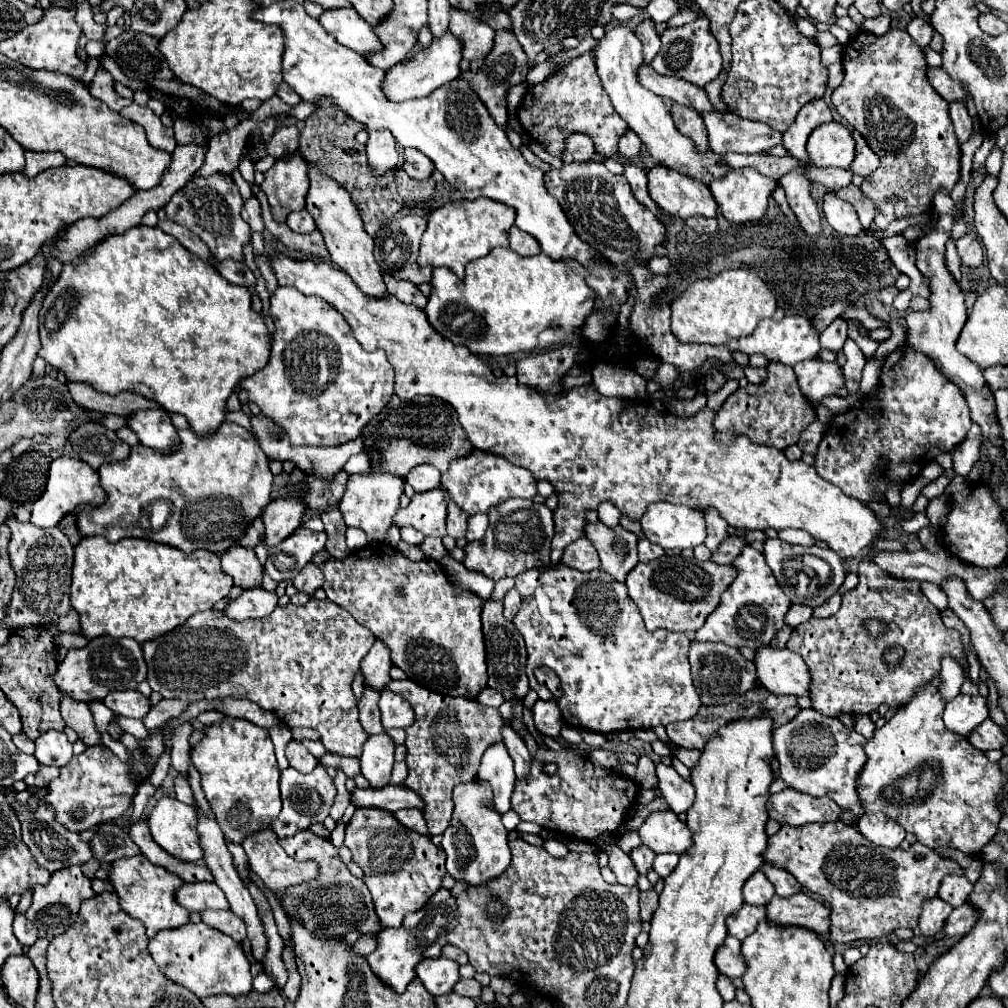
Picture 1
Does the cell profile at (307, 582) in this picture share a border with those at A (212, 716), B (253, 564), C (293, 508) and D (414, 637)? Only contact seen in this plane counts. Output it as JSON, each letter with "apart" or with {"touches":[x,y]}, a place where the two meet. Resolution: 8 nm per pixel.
{"A":"apart","B":"apart","C":"apart","D":{"touches":[323,576]}}

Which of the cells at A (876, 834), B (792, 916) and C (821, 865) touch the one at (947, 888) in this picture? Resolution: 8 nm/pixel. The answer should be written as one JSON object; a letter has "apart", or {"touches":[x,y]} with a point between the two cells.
{"A":"apart","B":"apart","C":{"touches":[943,879]}}

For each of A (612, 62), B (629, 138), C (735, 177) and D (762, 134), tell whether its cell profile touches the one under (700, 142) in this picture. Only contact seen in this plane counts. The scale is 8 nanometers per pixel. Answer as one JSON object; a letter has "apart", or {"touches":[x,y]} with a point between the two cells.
{"A":{"touches":[684,134]},"B":"apart","C":"apart","D":{"touches":[707,133]}}

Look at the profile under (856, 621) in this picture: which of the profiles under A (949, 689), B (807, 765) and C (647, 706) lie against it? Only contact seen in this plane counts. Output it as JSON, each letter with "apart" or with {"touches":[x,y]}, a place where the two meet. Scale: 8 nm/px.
{"A":{"touches":[957,663]},"B":{"touches":[823,713]},"C":"apart"}

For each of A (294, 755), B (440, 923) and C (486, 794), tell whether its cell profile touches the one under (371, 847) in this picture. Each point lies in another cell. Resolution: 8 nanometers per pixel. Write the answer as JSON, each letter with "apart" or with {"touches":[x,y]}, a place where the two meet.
{"A":"apart","B":{"touches":[414,911]},"C":{"touches":[445,859]}}

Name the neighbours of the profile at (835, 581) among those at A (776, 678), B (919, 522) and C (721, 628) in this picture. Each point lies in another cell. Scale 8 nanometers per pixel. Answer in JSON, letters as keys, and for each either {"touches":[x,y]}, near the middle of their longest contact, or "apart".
{"A":"apart","B":"apart","C":{"touches":[776,579]}}

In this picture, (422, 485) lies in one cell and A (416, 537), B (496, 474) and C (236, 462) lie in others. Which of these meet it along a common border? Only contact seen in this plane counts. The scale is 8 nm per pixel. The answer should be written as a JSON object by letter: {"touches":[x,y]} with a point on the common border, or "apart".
{"A":"apart","B":{"touches":[440,481]},"C":"apart"}

